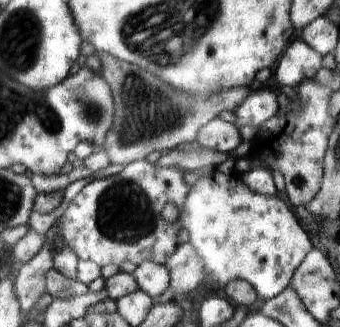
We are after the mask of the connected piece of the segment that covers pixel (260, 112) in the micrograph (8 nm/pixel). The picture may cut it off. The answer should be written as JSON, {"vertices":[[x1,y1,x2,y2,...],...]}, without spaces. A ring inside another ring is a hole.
{"vertices":[[257,91,249,95,249,99,235,111,237,115,237,127,255,127,259,129,265,121,275,117,279,113,279,101,273,91]]}

